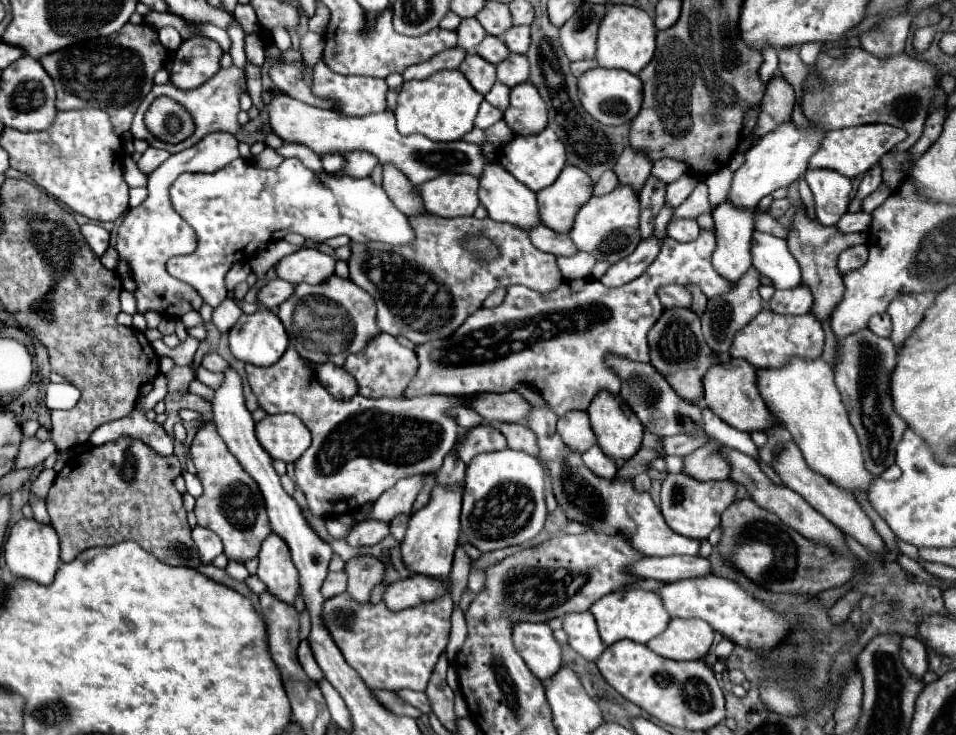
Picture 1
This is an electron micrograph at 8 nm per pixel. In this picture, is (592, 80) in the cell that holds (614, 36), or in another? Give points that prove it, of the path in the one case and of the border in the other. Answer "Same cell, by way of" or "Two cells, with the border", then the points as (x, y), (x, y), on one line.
Two cells, with the border (598, 66), (609, 69), (624, 69), (625, 71), (630, 71), (631, 73), (638, 74)

